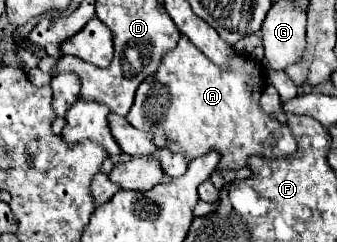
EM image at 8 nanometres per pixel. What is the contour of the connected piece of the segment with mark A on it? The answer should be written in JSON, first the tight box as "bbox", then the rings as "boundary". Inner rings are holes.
{"bbox":[125,35,297,169],"boundary":[[[181,35],[177,47],[163,53],[157,73],[147,77],[139,85],[135,103],[131,111],[125,115],[125,119],[133,127],[149,129],[159,149],[169,147],[171,151],[185,151],[189,161],[215,149],[221,153],[219,169],[241,169],[243,165],[247,165],[249,155],[265,155],[269,159],[275,159],[281,155],[289,155],[297,149],[297,143],[289,127],[281,125],[277,119],[273,119],[261,109],[259,97],[265,87],[267,87],[267,71],[251,57],[233,53],[229,59],[229,67],[217,67],[185,35]]]}

